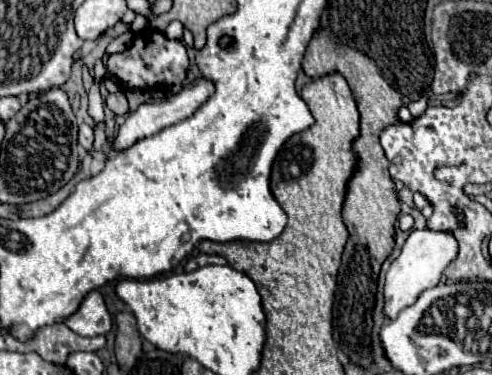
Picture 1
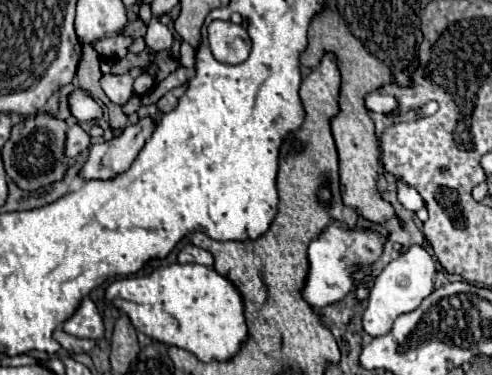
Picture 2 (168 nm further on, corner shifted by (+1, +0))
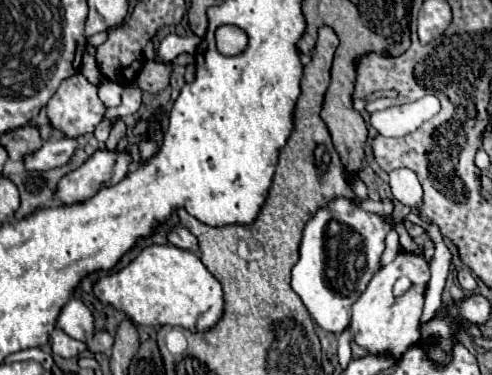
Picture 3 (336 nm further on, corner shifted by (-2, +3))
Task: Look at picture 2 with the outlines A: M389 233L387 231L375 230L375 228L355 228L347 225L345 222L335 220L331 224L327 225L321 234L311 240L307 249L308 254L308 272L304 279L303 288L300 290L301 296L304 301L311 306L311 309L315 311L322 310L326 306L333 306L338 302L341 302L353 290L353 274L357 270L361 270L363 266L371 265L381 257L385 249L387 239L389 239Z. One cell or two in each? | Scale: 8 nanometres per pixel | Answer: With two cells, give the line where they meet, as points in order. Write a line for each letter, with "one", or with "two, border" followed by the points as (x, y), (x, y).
A: one

